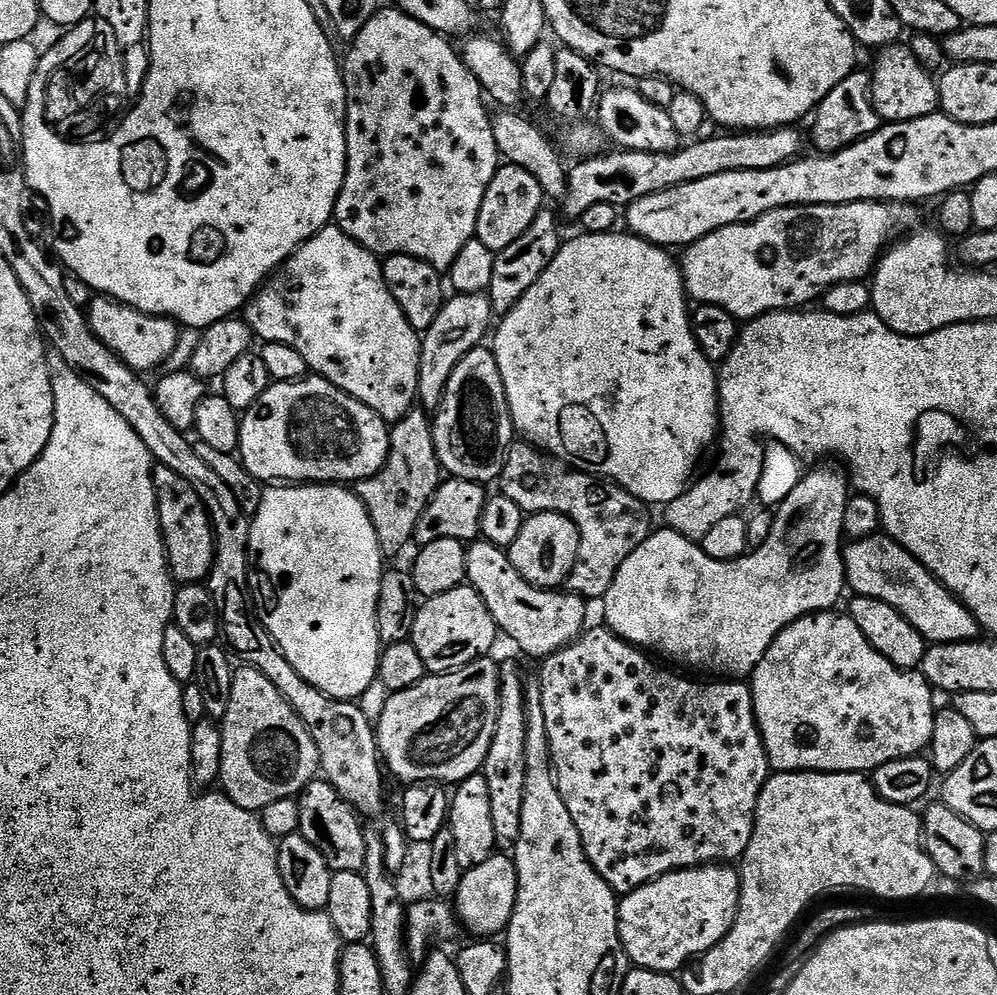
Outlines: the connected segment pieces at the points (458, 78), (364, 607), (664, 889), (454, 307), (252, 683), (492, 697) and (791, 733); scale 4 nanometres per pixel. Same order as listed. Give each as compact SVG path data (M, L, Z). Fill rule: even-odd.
M395 6L385 7L377 12L370 22L366 22L366 30L351 41L348 57L343 57L342 71L344 85L348 91L348 121L346 122L346 178L342 190L338 194L335 227L341 228L350 238L354 238L363 248L369 248L377 254L410 254L414 258L422 258L422 262L430 262L442 274L458 258L462 246L473 240L478 222L478 210L482 210L482 198L486 194L486 186L494 178L496 169L501 167L502 157L494 142L492 129L493 117L488 116L489 105L486 103L486 93L474 78L474 74L464 65L461 53L451 48L449 41L433 28L428 28L412 16L406 15Z
M284 482L279 486L268 486L262 494L262 506L258 514L251 517L248 526L248 587L252 589L252 599L258 609L261 624L272 635L272 641L279 646L280 652L318 690L322 690L335 700L359 701L360 695L371 684L377 683L380 674L380 654L382 645L378 634L378 594L380 583L386 571L386 557L380 551L378 534L370 522L370 514L360 497L351 487L342 484L309 484L307 482Z
M717 862L701 864L698 868L683 868L651 880L646 886L627 893L619 901L620 941L624 943L624 952L635 967L648 968L651 972L676 974L723 940L736 921L739 905L740 873L735 867Z
M456 294L445 299L438 318L434 318L434 326L422 334L420 342L420 365L418 366L418 404L423 411L432 414L437 411L446 394L446 386L450 382L450 374L470 354L470 350L481 347L485 343L484 335L494 324L492 303L485 294Z
M237 667L234 671L234 682L230 686L230 707L226 709L220 724L222 730L222 774L218 784L224 795L228 796L242 810L260 814L264 808L279 799L299 797L308 783L317 779L321 771L318 746L306 730L302 718L278 694L278 686L266 678L257 668Z
M481 658L457 672L425 675L424 680L410 690L393 692L387 699L380 712L380 721L377 719L374 724L376 747L380 749L383 767L391 775L393 772L401 780L401 785L433 783L455 786L483 769L486 754L494 742L494 730L498 726L500 664L497 661Z
M829 610L826 612L816 612L813 616L803 616L798 618L786 630L774 638L770 650L766 650L766 658L758 662L758 666L750 677L750 687L754 698L754 714L760 727L760 733L764 739L768 762L773 773L777 772L863 772L871 774L878 766L886 766L886 762L894 762L894 758L910 758L919 756L932 743L934 734L934 718L938 711L937 705L932 705L932 695L934 689L919 671L901 670L896 668L858 630L856 623L852 621L851 615L839 616L839 611Z

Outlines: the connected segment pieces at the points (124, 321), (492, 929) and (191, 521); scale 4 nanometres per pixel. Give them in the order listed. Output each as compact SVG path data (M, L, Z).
M107 298L93 299L86 312L88 325L92 333L111 350L115 356L122 358L126 366L130 366L141 374L149 374L156 367L167 365L178 346L182 328L175 320L164 316L147 316L144 312L134 310L130 306L120 304Z
M493 854L489 860L482 862L482 866L474 866L461 875L454 897L454 909L465 933L473 932L476 938L496 938L499 932L501 935L507 929L517 898L515 859L508 854Z
M153 467L152 481L160 515L160 531L164 534L164 553L168 555L168 570L173 581L180 586L207 581L216 561L216 536L202 498L194 494L194 486L190 486L186 478L178 478L178 474L169 468Z

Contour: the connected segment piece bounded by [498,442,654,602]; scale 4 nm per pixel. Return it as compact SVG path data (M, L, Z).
M516 442L509 448L498 487L502 495L510 498L510 502L525 514L557 512L574 522L580 531L580 545L566 588L572 595L583 596L588 602L603 601L606 590L610 590L610 582L614 582L614 574L618 574L618 566L642 546L654 528L648 521L649 505L643 500L619 484L581 472L579 468L549 456L531 442Z

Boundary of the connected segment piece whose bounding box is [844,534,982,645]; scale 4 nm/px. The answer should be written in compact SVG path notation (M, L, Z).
M887 534L854 540L845 547L844 579L855 595L874 598L878 602L886 602L886 606L894 606L894 610L898 610L902 618L906 618L906 622L910 622L910 626L914 626L914 630L918 630L918 634L922 634L929 645L975 640L981 635L980 623L976 621L971 610L938 577L930 574L930 570L926 570L926 566L922 566L922 562L918 562L914 554L910 554Z

